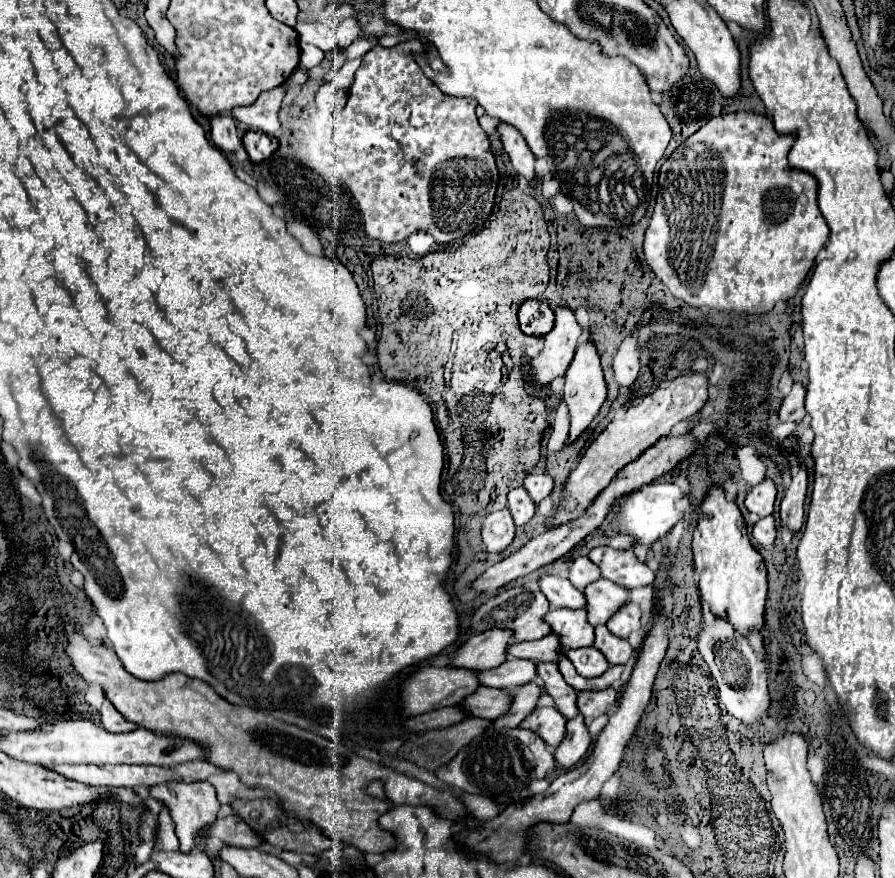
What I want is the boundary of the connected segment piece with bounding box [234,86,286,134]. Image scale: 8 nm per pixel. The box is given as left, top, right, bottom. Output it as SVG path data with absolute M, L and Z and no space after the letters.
M282 86L270 92L264 92L254 104L244 106L244 108L234 108L234 118L248 124L252 130L274 134L280 130L278 110L280 110L284 94L286 94L286 88Z

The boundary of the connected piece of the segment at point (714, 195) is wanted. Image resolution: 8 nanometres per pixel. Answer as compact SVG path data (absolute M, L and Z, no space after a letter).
M730 112L730 114L720 114L714 116L710 122L706 122L698 132L694 132L686 142L682 142L670 158L662 164L660 176L658 176L658 196L656 196L656 206L646 230L644 238L644 254L648 264L652 266L654 274L668 286L668 290L684 300L686 304L700 308L708 306L720 312L748 312L748 314L766 314L774 308L774 304L782 298L790 298L796 294L798 286L804 282L806 274L810 272L816 254L828 240L828 224L818 210L816 202L816 178L804 170L796 170L788 164L786 156L794 144L794 134L778 134L774 130L774 124L768 116L756 114L756 112Z

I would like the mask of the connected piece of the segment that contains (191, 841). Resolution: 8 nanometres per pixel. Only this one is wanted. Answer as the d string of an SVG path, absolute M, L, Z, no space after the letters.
M170 782L170 784L162 784L162 786L150 788L150 794L170 810L170 816L172 816L172 820L176 824L176 836L180 840L180 850L184 854L196 850L200 846L200 842L204 840L200 834L208 826L214 824L216 814L220 810L220 804L216 800L216 792L214 792L212 784L208 784L208 782L194 782L194 784Z

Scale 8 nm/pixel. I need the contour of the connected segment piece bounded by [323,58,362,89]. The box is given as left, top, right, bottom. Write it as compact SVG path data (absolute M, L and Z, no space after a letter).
M362 58L345 62L340 69L334 67L323 77L325 81L333 83L339 89L349 89L354 81L357 69L360 67Z

